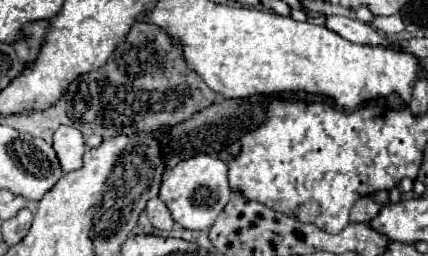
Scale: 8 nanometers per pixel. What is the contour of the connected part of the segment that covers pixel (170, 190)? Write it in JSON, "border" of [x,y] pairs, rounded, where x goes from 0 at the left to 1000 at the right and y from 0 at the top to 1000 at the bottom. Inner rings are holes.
{"border":[[[479,598],[414,637],[381,691],[371,770],[395,809],[409,871],[428,879],[432,895],[488,895],[540,770],[540,738],[530,715],[530,645],[516,621]]]}

